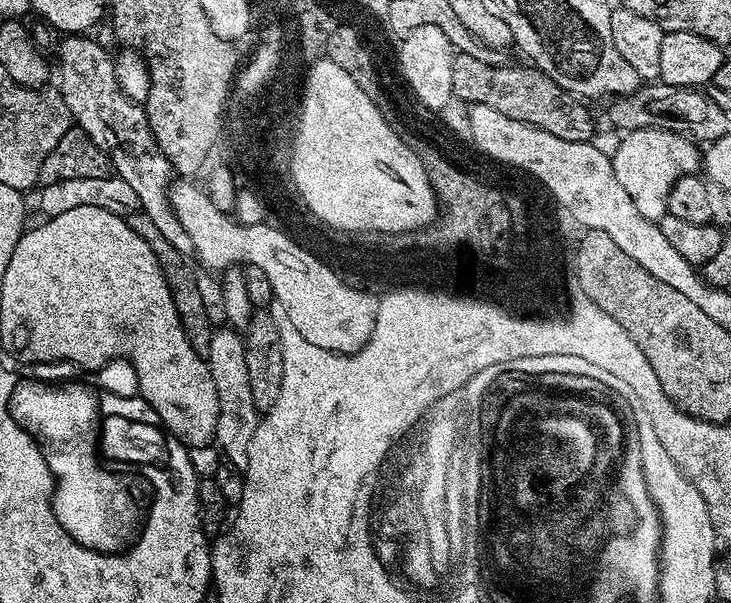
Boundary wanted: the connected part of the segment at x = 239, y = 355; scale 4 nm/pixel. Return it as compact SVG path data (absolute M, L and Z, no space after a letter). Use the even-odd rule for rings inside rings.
M228 326L217 327L210 338L206 359L210 378L214 378L214 390L218 393L218 426L214 444L227 463L243 470L248 466L250 441L254 439L254 430L260 425L261 418L261 413L254 406L254 397L250 394L243 335Z

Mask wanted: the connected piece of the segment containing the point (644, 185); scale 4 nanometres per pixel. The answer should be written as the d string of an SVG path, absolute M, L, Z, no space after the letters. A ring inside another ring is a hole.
M664 128L629 129L611 155L612 169L622 188L629 194L638 212L658 222L667 215L669 192L680 177L695 175L700 166L699 145L689 137Z

